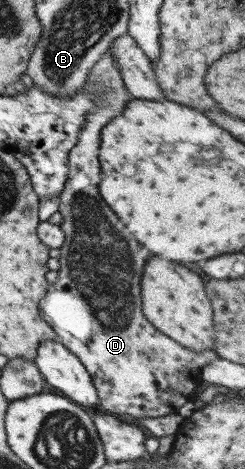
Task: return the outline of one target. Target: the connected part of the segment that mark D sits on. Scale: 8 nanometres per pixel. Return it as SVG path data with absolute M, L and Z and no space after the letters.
M110 50L91 68L88 81L93 84L104 101L104 107L96 107L86 115L86 124L78 133L78 142L67 155L68 176L64 189L59 196L57 211L63 217L60 228L64 231L64 243L59 251L59 277L55 283L49 284L47 295L39 303L42 319L56 331L59 341L73 355L76 355L92 377L93 385L98 393L99 403L105 411L112 415L132 415L141 424L145 417L163 417L178 413L179 408L187 401L193 401L202 379L202 369L219 358L211 348L196 352L188 350L174 339L161 333L144 317L142 312L142 293L140 281L143 267L151 253L137 243L135 235L127 235L127 227L123 227L121 219L113 215L113 211L101 201L99 195L99 145L101 145L101 129L113 119L121 115L125 109L127 97L131 95L122 80Z

